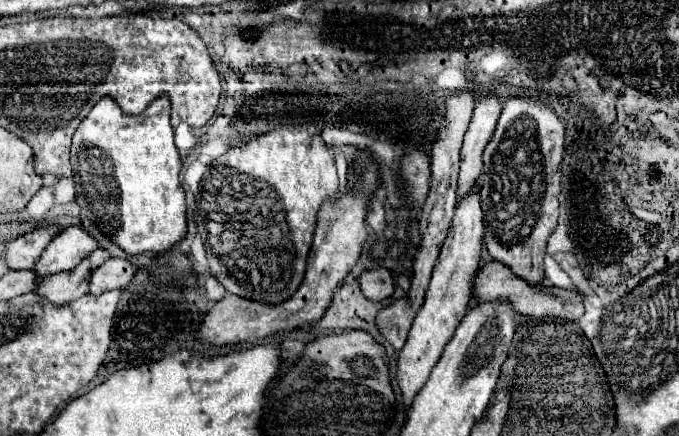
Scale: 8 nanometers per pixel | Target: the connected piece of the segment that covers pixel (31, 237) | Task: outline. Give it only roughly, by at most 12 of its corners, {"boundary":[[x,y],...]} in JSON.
{"boundary":[[42,228],[8,242],[10,270],[30,270],[56,228]]}

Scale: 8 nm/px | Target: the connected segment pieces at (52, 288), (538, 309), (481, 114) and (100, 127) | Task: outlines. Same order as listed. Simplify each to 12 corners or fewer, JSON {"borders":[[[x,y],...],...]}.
{"borders":[[[98,248],[74,270],[40,278],[36,294],[56,306],[88,292],[90,272],[108,254]],[[502,262],[474,282],[476,300],[506,300],[528,318],[584,314],[582,294],[530,288]],[[476,100],[460,150],[458,200],[482,174],[482,152],[494,132],[502,102]],[[102,98],[72,138],[76,202],[130,256],[186,232],[170,100]]]}

